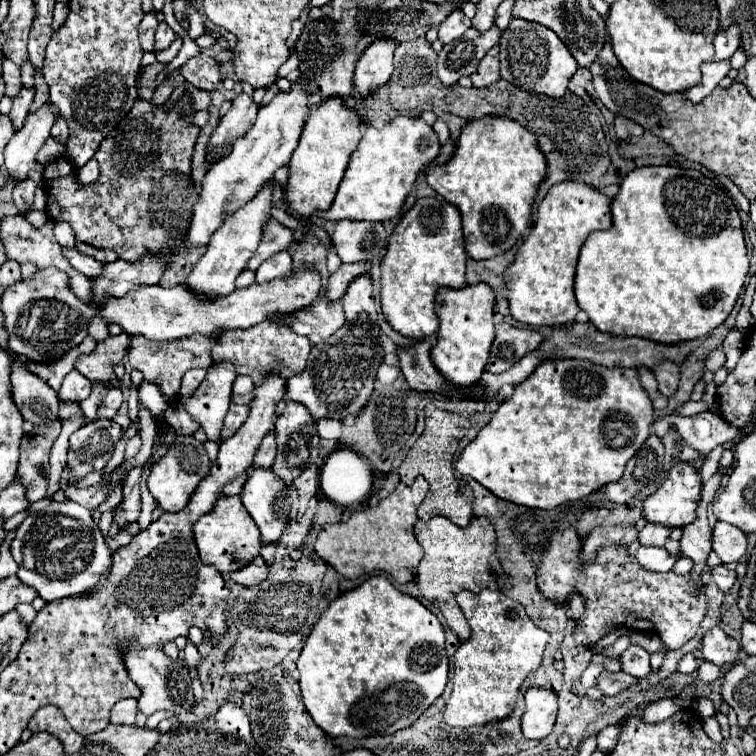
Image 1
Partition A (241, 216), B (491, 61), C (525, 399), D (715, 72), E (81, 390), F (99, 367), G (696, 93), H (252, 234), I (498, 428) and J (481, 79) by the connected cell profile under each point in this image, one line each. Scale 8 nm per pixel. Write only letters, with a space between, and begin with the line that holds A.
A H
B J
C I
D G
E
F

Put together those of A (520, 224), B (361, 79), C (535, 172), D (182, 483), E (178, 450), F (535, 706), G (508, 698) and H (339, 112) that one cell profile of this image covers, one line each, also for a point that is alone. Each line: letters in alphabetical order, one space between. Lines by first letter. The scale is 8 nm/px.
A C
B
D E
F
G
H

